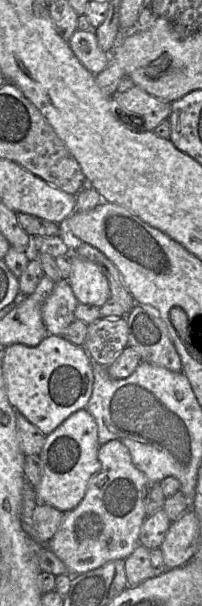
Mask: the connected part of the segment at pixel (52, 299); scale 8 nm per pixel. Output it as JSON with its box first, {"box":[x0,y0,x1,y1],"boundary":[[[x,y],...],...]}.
{"box":[41,279,78,336],"boundary":[[[61,279],[54,284],[41,309],[42,319],[49,335],[61,336],[65,328],[75,319],[74,310],[78,303],[68,280]]]}

